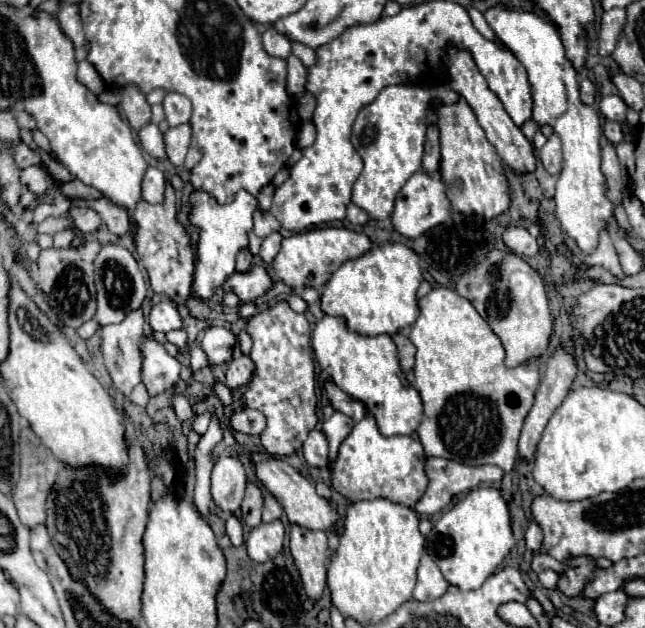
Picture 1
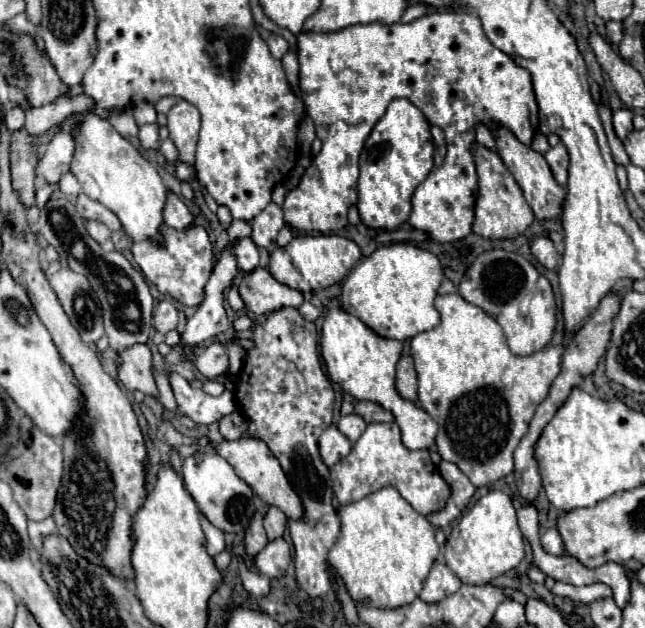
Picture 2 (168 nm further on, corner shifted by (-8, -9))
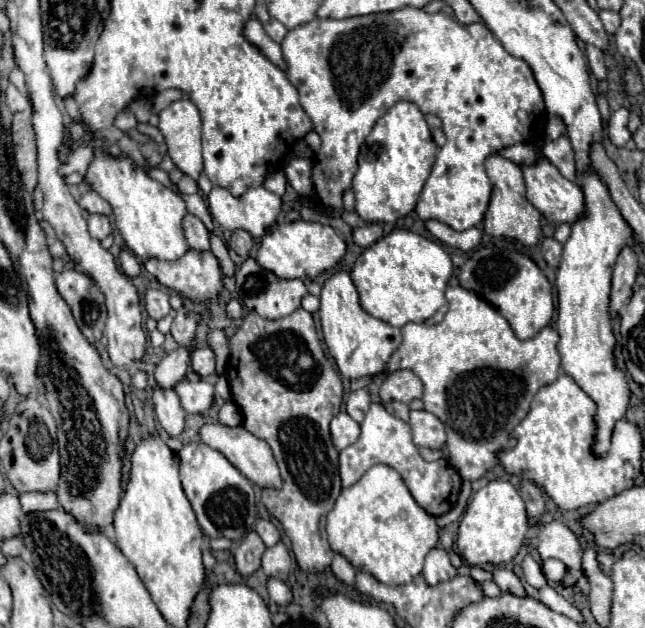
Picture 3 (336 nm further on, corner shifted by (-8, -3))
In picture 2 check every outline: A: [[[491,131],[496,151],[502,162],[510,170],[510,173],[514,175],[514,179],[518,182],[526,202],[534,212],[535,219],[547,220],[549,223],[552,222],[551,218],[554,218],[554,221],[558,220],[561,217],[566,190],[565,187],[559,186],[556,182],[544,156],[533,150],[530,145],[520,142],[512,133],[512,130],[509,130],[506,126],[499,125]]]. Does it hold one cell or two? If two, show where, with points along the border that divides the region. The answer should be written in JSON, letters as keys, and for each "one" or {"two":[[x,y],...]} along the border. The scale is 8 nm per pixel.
{"A":"one"}

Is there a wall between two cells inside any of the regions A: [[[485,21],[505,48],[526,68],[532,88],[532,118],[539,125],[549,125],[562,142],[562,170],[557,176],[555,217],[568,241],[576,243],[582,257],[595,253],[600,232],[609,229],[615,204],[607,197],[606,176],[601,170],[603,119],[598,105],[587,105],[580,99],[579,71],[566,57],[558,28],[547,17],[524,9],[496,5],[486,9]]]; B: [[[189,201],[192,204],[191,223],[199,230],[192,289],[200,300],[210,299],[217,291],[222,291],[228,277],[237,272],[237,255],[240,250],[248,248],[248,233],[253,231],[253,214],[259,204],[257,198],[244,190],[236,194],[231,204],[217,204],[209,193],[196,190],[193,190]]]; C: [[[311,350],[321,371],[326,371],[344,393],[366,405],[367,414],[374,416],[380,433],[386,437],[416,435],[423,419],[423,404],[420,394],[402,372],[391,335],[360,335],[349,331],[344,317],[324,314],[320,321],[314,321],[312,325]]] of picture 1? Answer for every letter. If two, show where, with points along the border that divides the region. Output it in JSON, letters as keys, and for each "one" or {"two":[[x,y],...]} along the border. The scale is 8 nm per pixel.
{"A":"one","B":"one","C":"one"}

